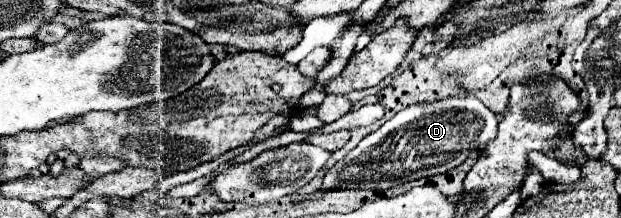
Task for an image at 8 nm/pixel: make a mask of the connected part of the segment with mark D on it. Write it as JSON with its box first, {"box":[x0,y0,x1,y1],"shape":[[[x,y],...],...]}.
{"box":[321,96,497,190],"shape":[[[449,96],[437,102],[413,104],[387,120],[377,132],[363,138],[345,158],[341,158],[329,172],[323,176],[321,190],[387,190],[401,186],[411,180],[429,178],[435,174],[445,174],[457,166],[461,166],[471,150],[481,150],[487,140],[493,140],[497,132],[497,116],[475,96]]]}

